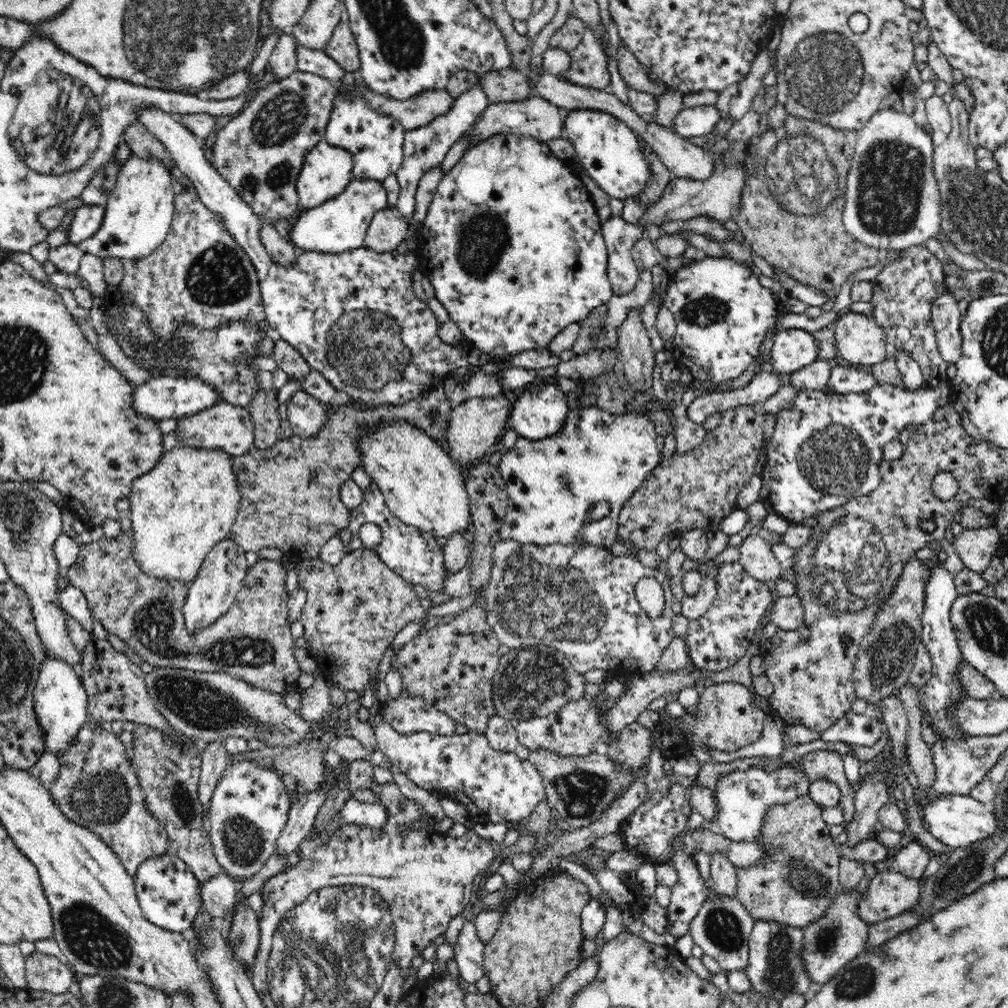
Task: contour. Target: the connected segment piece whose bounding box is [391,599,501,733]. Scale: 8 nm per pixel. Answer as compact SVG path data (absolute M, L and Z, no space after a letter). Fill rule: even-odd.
M482 599L479 601L480 603L476 602L449 624L436 626L433 630L415 636L398 652L397 657L392 660L391 667L400 670L403 688L410 695L423 698L448 714L452 720L464 724L468 730L483 733L488 719L496 715L492 702L492 680L501 656L498 655L500 642L492 627L486 622L486 611L480 607Z

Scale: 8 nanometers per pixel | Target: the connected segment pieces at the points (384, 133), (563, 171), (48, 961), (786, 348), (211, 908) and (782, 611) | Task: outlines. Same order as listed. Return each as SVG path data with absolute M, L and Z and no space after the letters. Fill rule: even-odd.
M344 87L344 92L337 94L324 130L324 140L352 154L352 178L372 179L382 183L390 174L396 174L402 164L407 130L394 117L372 108L357 90L358 87ZM352 89L354 92L351 92Z
M506 133L495 134L468 148L451 171L442 177L417 234L416 254L419 271L430 279L436 289L435 298L446 307L451 320L462 331L467 347L473 346L490 356L514 356L522 350L548 348L554 337L569 324L584 321L598 306L612 299L614 293L607 274L608 251L598 213L588 194L582 179L552 153L547 143Z
M34 951L24 956L26 988L64 994L72 986L74 972L57 957Z
M788 328L775 335L769 363L773 364L774 371L787 377L804 365L820 359L819 356L820 347L814 339L814 334Z
M224 872L215 877L201 884L201 899L205 909L220 923L234 907L237 886Z
M797 594L789 597L776 596L773 608L767 617L767 621L776 622L780 629L790 631L799 629L804 620L804 605Z

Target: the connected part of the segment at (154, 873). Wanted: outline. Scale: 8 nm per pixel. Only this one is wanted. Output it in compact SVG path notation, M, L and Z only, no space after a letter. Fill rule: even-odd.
M170 852L146 859L134 876L136 880L136 895L144 916L156 926L187 934L196 914L200 912L200 902L186 902L186 892L182 888L172 888L174 878L170 878Z

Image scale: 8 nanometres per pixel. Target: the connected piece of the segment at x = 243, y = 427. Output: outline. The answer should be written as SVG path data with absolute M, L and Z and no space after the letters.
M219 402L214 407L201 411L199 414L176 419L174 432L178 446L208 451L220 449L234 458L248 452L250 446L255 442L254 430L255 426L249 410Z

